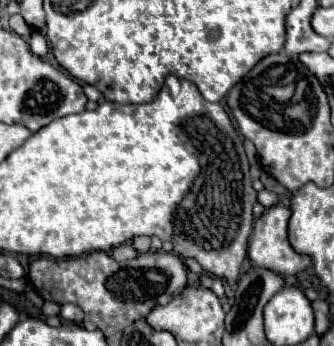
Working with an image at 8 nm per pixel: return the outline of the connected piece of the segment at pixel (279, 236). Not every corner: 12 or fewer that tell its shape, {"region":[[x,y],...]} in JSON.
{"region":[[265,209],[247,251],[253,265],[295,275],[311,265],[287,237],[291,209]]}

